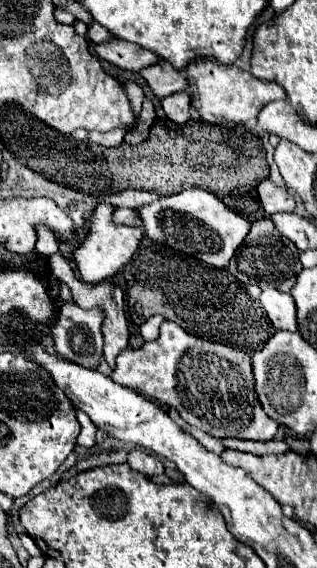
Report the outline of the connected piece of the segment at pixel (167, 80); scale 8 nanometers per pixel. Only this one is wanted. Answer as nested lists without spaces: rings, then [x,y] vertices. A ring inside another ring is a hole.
[[[164,60],[140,70],[140,74],[148,82],[148,86],[152,88],[154,96],[158,96],[160,100],[170,94],[182,92],[188,86],[186,78],[174,66],[168,66],[168,62],[164,62]]]

